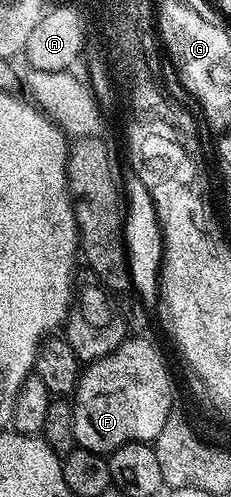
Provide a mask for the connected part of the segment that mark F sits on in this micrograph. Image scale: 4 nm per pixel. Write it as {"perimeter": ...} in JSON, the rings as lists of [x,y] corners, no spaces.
{"perimeter":[[[129,336],[114,352],[81,372],[70,401],[79,448],[107,455],[131,441],[155,442],[174,405],[168,365],[148,340],[147,336]]]}

